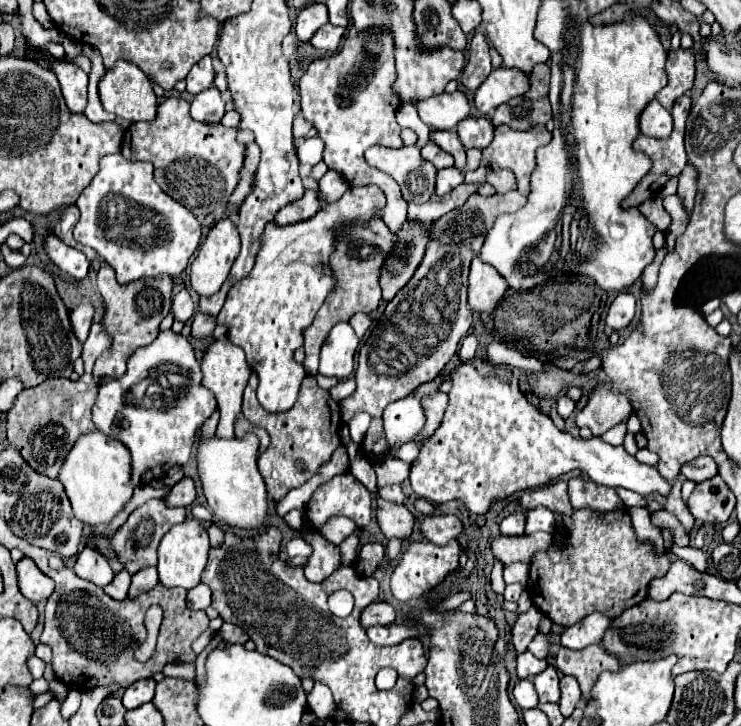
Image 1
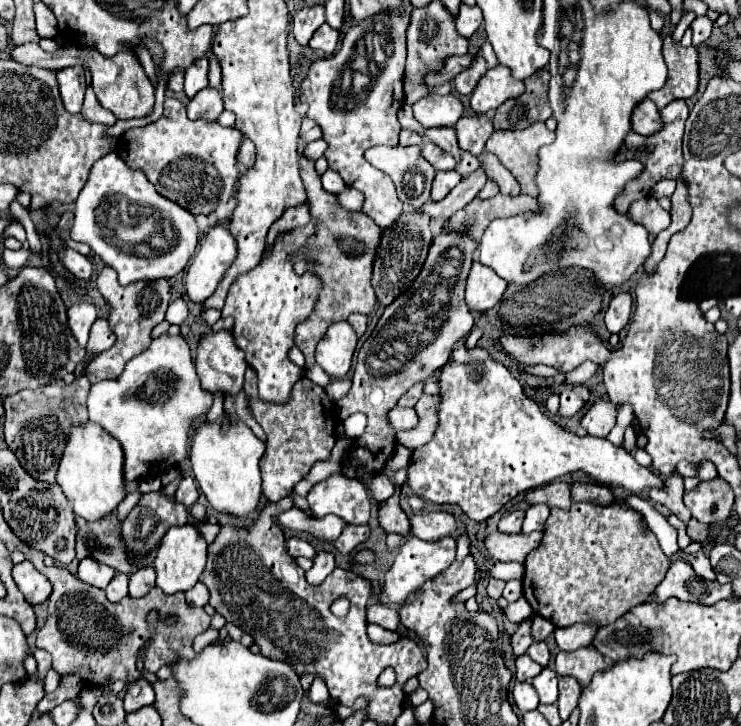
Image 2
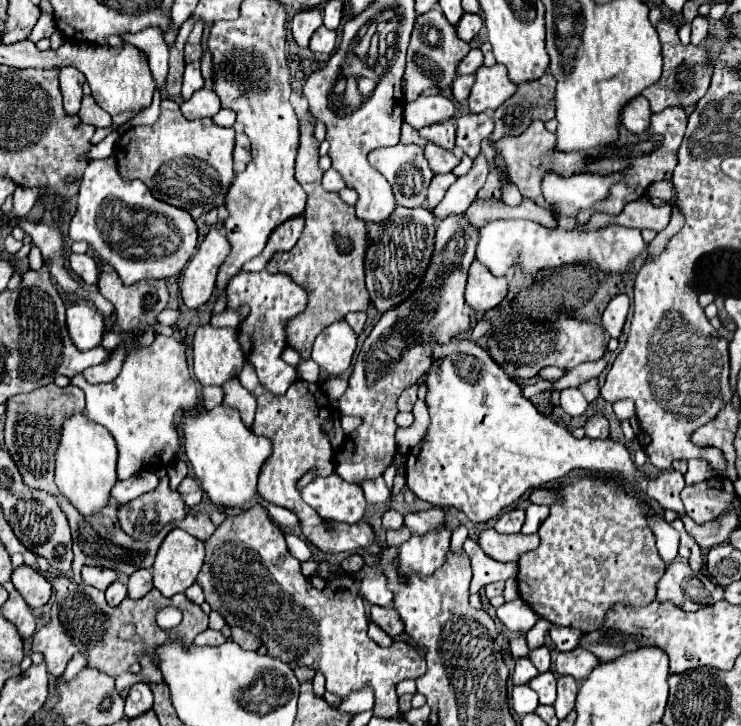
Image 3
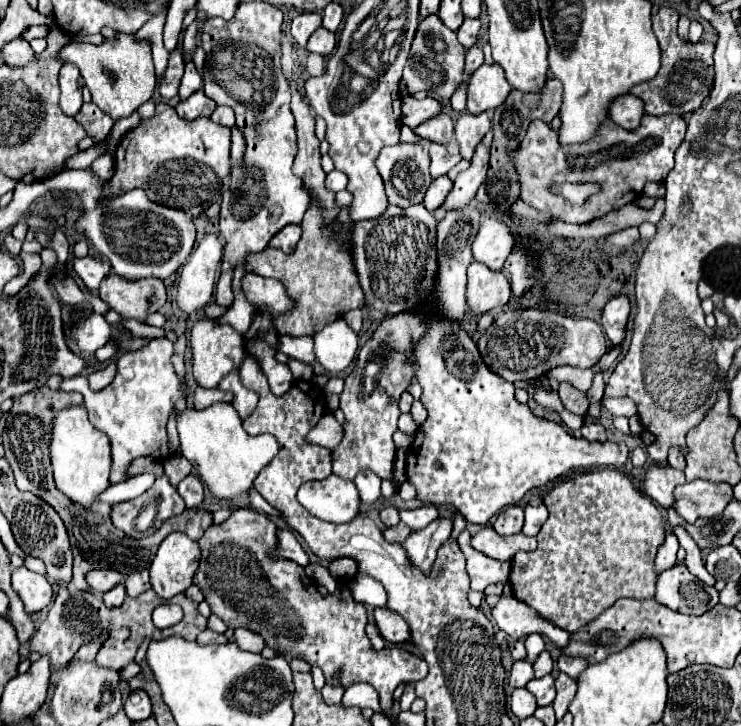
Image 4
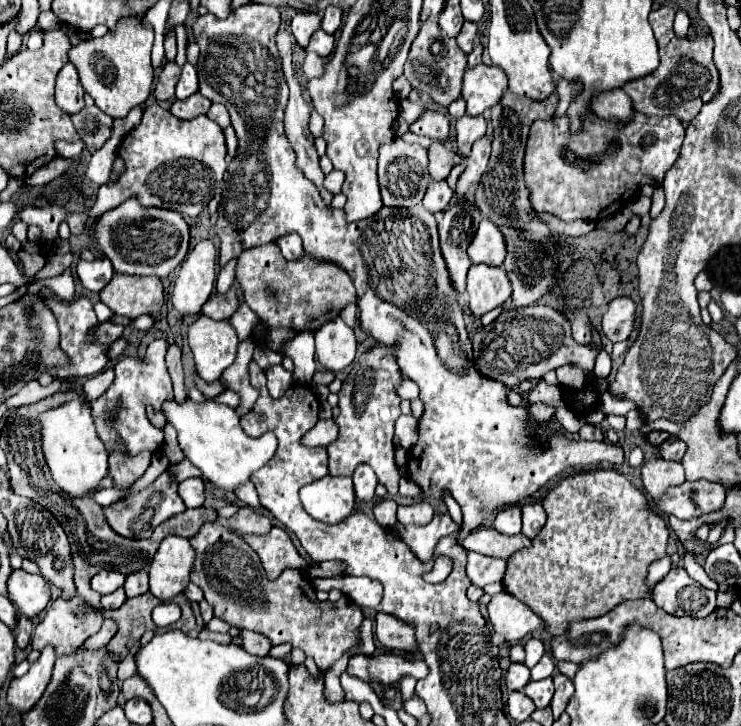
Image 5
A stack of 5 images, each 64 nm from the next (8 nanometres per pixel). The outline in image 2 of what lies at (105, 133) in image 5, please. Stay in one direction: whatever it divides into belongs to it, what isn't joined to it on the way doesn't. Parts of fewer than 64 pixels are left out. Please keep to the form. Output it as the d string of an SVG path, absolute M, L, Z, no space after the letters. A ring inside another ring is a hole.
M88 86L88 90L86 90L82 116L84 116L88 122L100 122L100 124L108 124L108 126L112 126L112 124L116 122L116 116L112 116L112 112L100 108L100 102L96 100L96 94L92 92L92 86Z

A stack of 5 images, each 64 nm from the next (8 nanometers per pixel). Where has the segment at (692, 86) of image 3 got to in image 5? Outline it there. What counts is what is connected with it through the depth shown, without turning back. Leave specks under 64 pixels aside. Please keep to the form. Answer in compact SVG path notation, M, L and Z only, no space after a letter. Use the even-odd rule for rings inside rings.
M662 6L662 8L654 10L654 12L650 12L650 26L654 30L654 36L656 36L658 48L660 48L660 66L658 66L658 70L652 72L652 76L644 76L640 80L632 80L632 82L624 84L622 90L632 98L636 112L642 112L646 116L668 116L668 114L674 114L682 122L690 122L700 112L702 104L712 100L712 96L718 90L718 70L716 70L714 62L712 62L714 40L712 40L712 36L698 36L694 40L678 38L674 34L674 28L672 28L674 16L676 16L676 10L670 8L670 6Z

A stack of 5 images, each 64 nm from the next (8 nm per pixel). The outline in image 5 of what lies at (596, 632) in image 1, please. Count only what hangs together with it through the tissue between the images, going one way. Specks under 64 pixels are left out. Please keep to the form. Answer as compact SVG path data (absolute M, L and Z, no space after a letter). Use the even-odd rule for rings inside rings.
M500 592L492 596L492 602L488 604L488 618L494 630L502 634L506 642L512 644L520 642L526 634L534 630L546 632L544 622L538 620L536 612L532 612L524 602L516 600L508 592Z

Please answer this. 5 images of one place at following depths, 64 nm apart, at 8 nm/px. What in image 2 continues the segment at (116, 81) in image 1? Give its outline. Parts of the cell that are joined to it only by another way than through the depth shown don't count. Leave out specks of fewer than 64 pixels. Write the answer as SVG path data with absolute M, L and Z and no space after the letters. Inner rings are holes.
M22 44L22 46L16 46L14 48L12 58L18 60L18 62L22 62L22 64L28 64L28 66L34 64L38 68L48 68L48 70L60 70L66 64L82 64L82 66L88 66L92 70L92 86L94 86L96 98L116 118L122 118L122 120L142 118L142 112L144 112L144 118L146 118L154 110L154 86L150 84L144 68L138 64L136 56L132 56L128 52L120 52L120 54L112 56L112 58L104 58L94 48L70 46L70 48L62 48L62 50L54 52L54 54L48 54L38 44Z

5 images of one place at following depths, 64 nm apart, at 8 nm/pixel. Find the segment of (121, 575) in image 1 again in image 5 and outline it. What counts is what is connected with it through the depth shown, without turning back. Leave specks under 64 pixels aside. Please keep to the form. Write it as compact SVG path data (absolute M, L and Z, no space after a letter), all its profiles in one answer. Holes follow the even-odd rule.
M118 588L116 592L102 596L102 608L106 608L106 610L110 610L110 608L120 608L120 606L124 604L124 600L126 600L124 588Z

